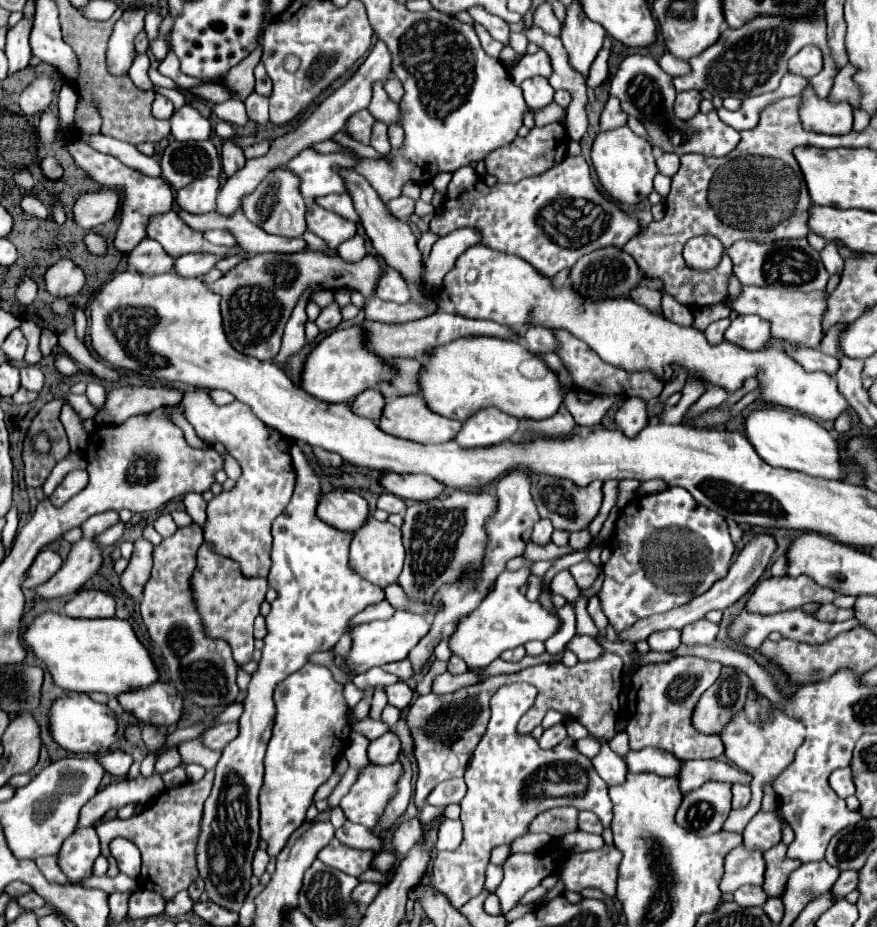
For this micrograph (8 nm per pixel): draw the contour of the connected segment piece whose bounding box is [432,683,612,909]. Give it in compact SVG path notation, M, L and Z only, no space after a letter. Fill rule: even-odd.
M514 683L514 685L506 685L500 687L494 697L490 699L490 709L492 709L492 717L488 723L488 729L482 737L482 741L478 743L466 773L464 773L464 781L468 785L468 793L462 799L462 823L464 823L464 839L460 843L458 849L454 851L440 851L434 859L432 865L432 885L438 893L442 893L452 907L462 907L466 901L470 901L472 897L480 895L484 889L484 871L490 863L490 853L494 847L498 845L512 845L518 837L526 835L530 831L530 823L534 821L534 817L538 817L540 813L554 809L554 807L576 807L578 811L592 811L600 817L602 825L608 827L610 819L612 819L612 803L608 799L608 785L604 783L604 779L600 779L600 775L596 775L596 769L592 767L592 761L582 755L576 749L574 739L566 737L562 743L558 743L554 749L544 751L540 749L538 741L532 735L520 735L516 731L516 725L520 719L520 715L526 713L534 703L536 697L536 689L528 683Z

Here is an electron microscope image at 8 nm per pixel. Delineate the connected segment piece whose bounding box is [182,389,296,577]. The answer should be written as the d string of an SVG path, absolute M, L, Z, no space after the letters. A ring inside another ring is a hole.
M190 389L184 395L182 405L186 407L184 415L194 427L196 435L202 441L222 443L242 467L242 475L236 481L236 487L232 491L222 491L208 503L208 519L202 527L204 541L218 555L226 555L232 561L236 561L244 575L266 577L270 571L272 547L270 525L284 511L296 483L296 471L288 453L290 443L276 429L256 419L248 405L234 401L230 405L220 407L212 403L206 389Z

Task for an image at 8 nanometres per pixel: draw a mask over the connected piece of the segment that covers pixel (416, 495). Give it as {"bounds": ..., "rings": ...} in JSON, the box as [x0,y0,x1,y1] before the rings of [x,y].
{"bounds":[380,473,444,501],"rings":[[[384,473],[380,477],[380,485],[400,499],[412,501],[428,501],[442,493],[444,485],[430,475],[398,475],[398,473]]]}

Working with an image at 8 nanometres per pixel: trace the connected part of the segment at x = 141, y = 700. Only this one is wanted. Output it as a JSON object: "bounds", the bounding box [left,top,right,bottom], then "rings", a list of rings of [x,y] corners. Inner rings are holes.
{"bounds":[118,681,182,725],"rings":[[[162,681],[118,695],[118,703],[138,721],[150,725],[172,725],[182,715],[182,697],[172,683]]]}

